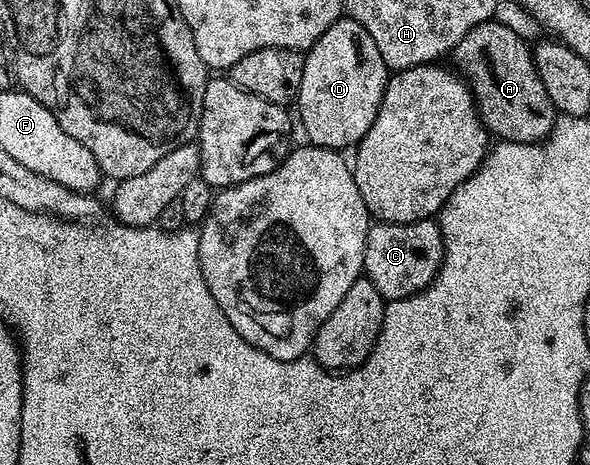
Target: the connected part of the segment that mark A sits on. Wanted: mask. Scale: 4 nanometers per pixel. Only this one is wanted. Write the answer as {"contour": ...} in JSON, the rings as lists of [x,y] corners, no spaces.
{"contour":[[[490,21],[481,23],[459,41],[451,52],[452,66],[463,76],[477,100],[477,111],[490,136],[507,143],[540,143],[549,138],[553,122],[559,117],[551,97],[547,97],[547,89],[543,89],[543,81],[537,75],[537,66],[533,63],[530,44],[520,39],[507,25]]]}

